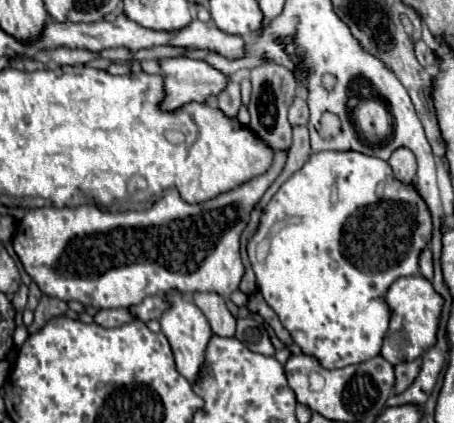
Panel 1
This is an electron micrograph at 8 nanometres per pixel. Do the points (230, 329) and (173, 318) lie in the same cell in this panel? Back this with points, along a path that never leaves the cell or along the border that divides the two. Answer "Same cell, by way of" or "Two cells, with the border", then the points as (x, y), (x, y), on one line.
Two cells, with the border (191, 300), (206, 316), (213, 334)

